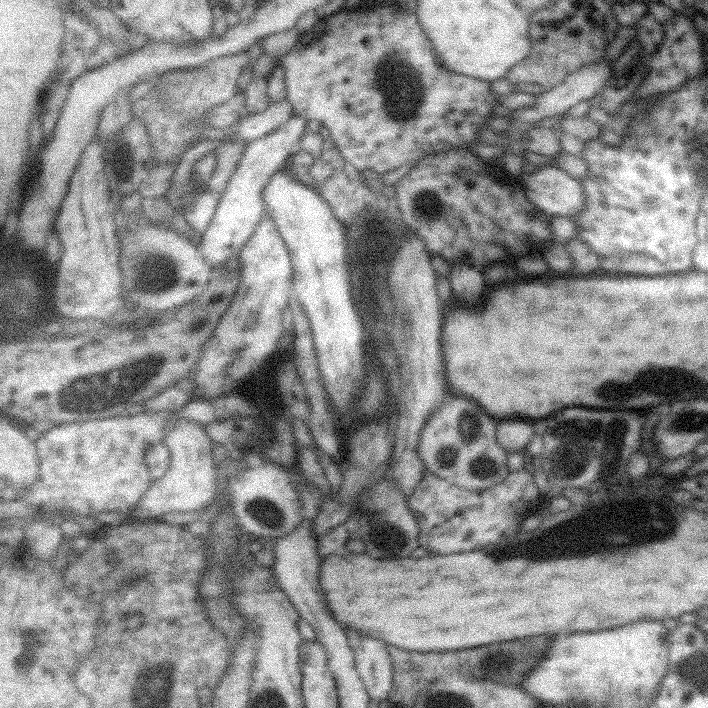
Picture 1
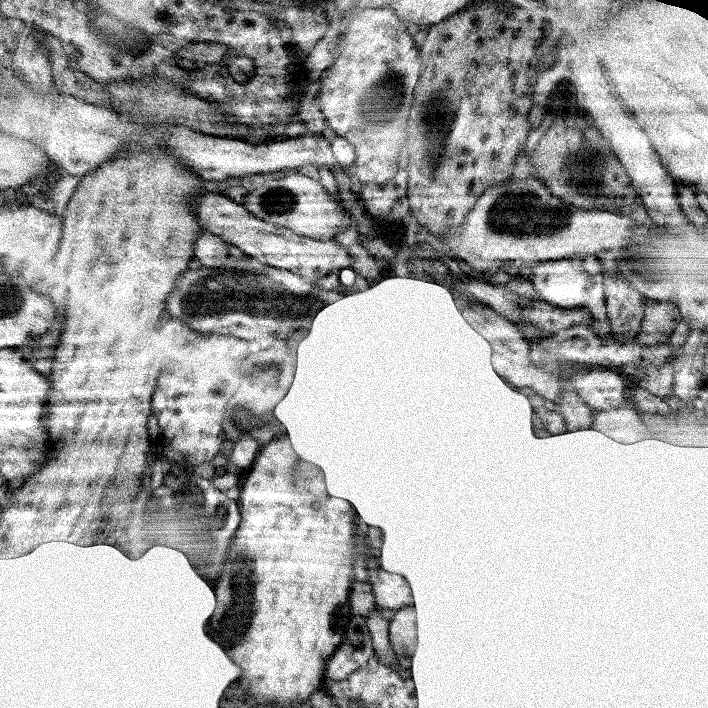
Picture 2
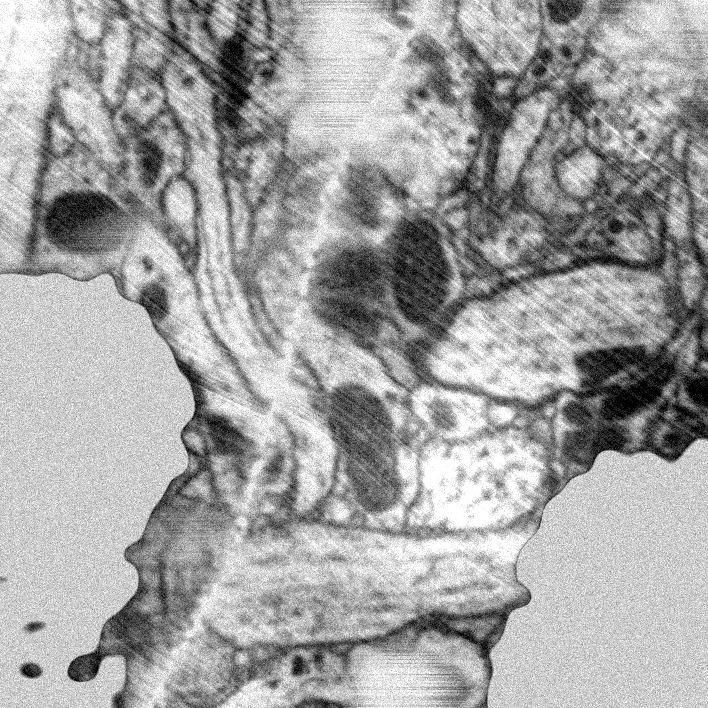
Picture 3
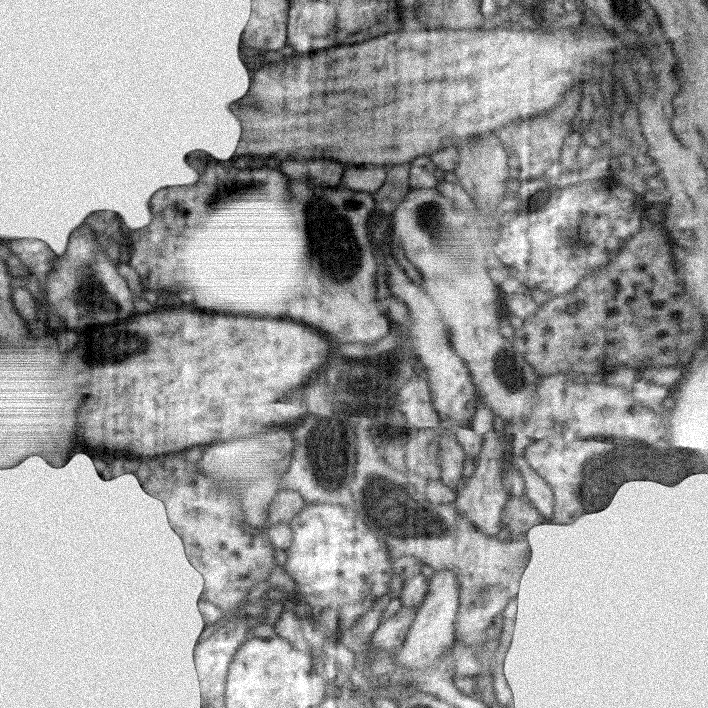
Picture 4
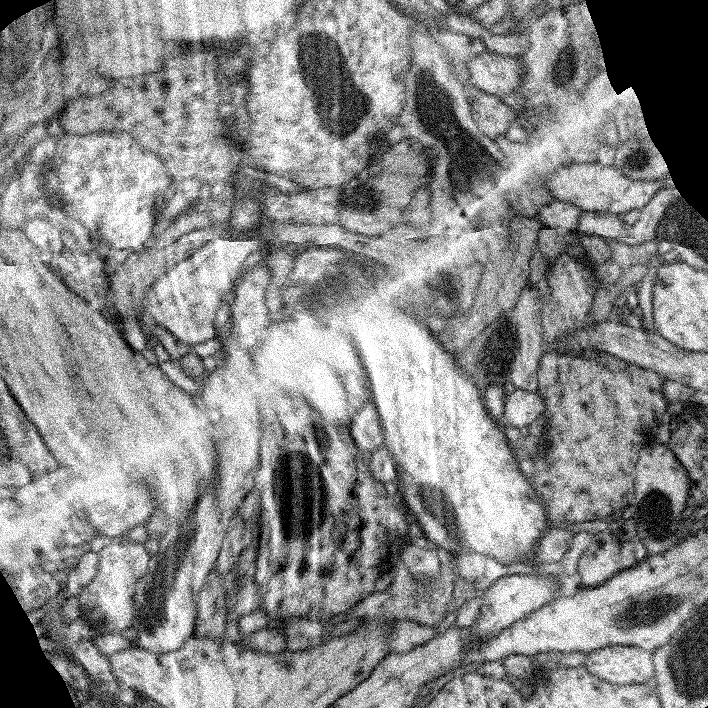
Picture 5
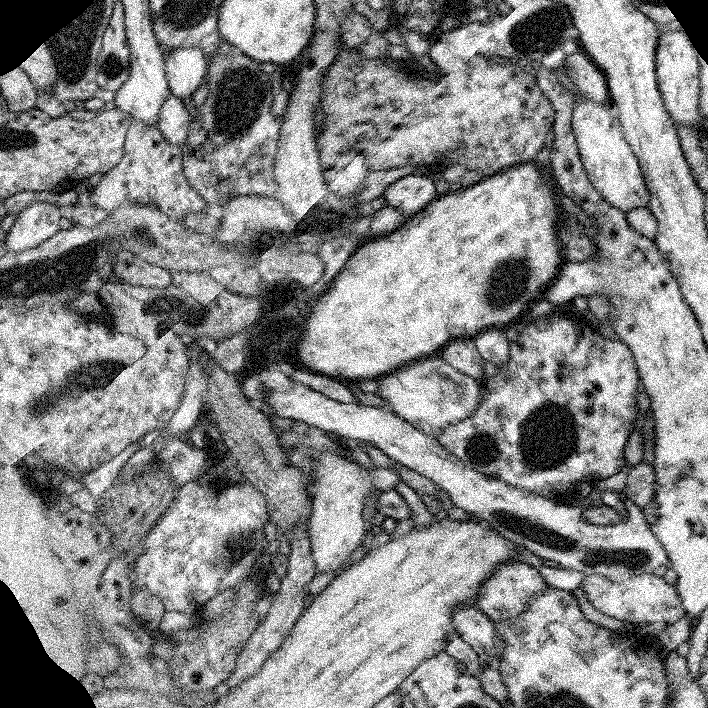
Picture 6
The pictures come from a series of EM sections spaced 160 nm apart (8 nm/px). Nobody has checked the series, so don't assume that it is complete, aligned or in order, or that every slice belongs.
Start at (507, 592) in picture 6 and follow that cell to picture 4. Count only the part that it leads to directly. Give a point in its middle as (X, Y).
(319, 22)

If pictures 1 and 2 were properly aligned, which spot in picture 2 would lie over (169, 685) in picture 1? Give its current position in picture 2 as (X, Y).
(102, 37)

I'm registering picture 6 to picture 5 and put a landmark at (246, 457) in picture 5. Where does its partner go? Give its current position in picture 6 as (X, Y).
(519, 495)

